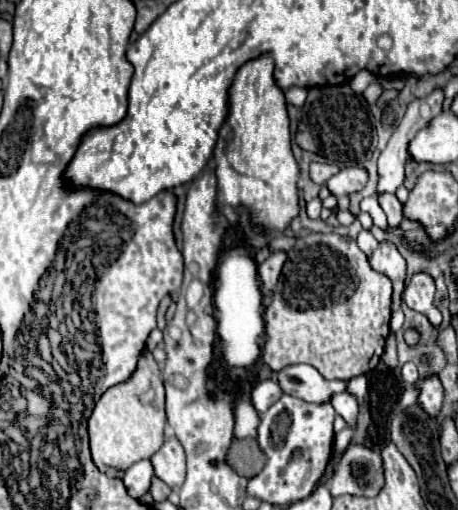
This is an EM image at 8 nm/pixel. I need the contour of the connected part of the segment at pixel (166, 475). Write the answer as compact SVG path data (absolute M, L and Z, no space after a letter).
M177 439L165 441L165 445L151 457L155 475L169 487L181 487L185 481L185 455Z

